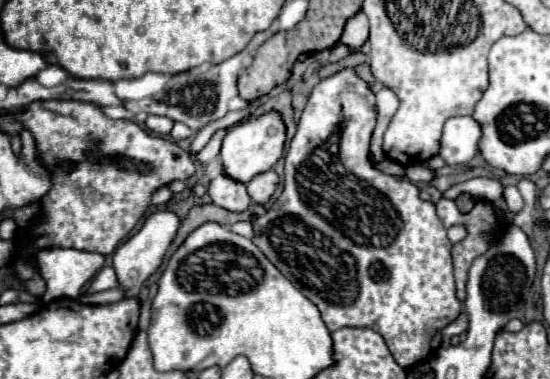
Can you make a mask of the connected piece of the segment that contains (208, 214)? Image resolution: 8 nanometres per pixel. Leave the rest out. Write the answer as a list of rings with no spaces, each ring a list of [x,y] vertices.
[[[211,203],[211,205],[195,205],[195,207],[183,217],[181,227],[179,227],[179,231],[177,231],[177,235],[175,235],[175,239],[173,239],[171,247],[169,247],[169,251],[167,251],[167,257],[173,255],[173,251],[183,243],[183,239],[185,239],[193,229],[197,229],[197,227],[203,225],[203,223],[213,221],[213,223],[219,223],[219,225],[233,225],[233,223],[237,223],[237,221],[249,221],[249,219],[251,219],[251,213],[249,213],[249,211],[231,213],[231,211],[225,211],[225,209],[221,209],[221,207],[213,205],[213,203]]]

